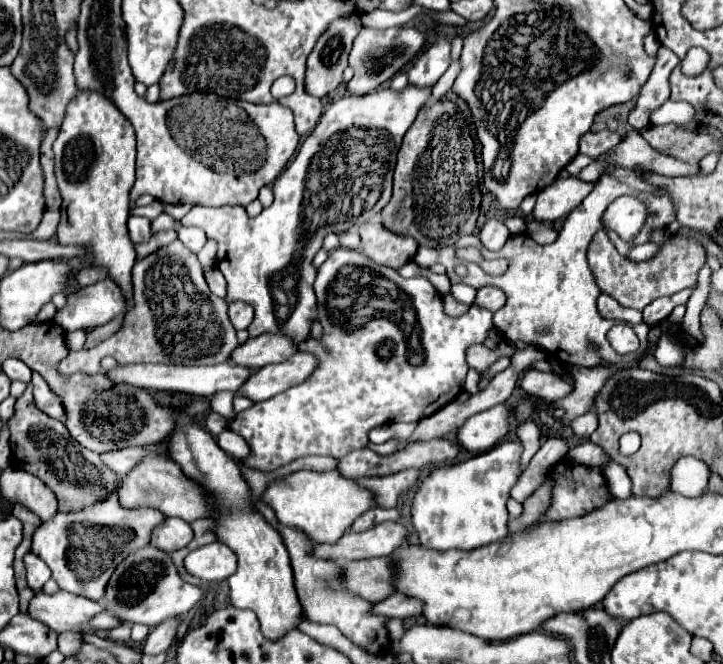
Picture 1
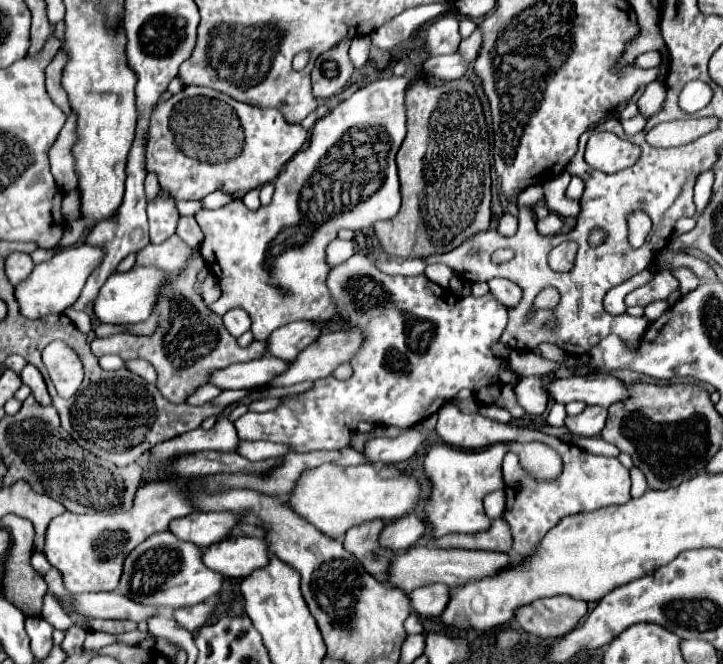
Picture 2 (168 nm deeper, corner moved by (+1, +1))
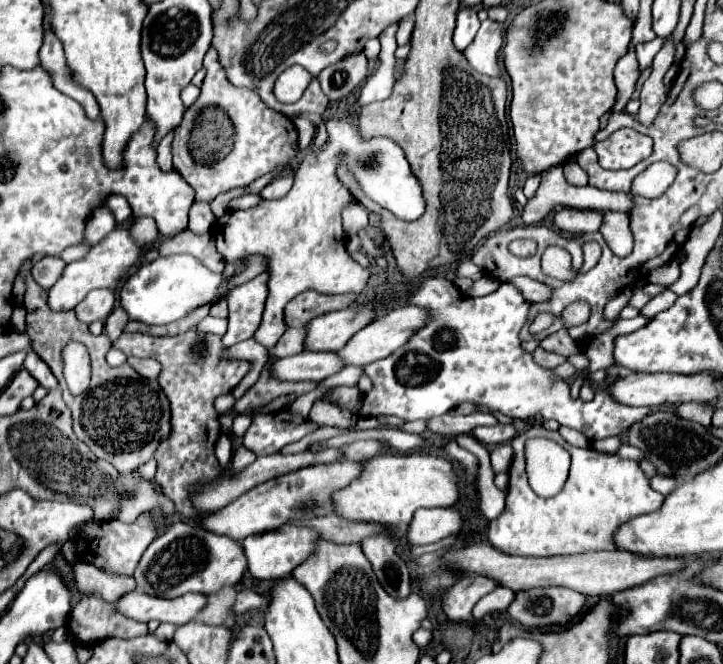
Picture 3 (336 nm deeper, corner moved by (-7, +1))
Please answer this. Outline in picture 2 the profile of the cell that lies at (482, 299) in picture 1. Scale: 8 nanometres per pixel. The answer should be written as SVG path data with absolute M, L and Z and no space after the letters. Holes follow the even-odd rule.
M491 279L489 281L489 291L505 307L515 307L521 301L521 289L509 279Z

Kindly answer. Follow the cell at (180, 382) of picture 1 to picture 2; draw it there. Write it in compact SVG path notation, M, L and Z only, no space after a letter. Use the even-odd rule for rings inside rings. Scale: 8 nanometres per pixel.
M265 355L261 359L217 369L217 371L209 373L209 383L219 389L253 391L253 389L265 387L273 377L277 377L281 373L281 369L285 369L285 365L287 365L287 361Z

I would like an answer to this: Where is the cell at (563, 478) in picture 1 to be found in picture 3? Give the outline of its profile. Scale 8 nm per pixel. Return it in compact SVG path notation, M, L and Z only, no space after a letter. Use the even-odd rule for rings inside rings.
M541 425L517 433L513 441L515 447L513 463L509 469L509 489L505 497L503 513L489 521L487 537L491 545L509 555L527 557L553 557L553 555L577 555L587 551L617 549L613 535L621 523L631 521L641 513L655 511L663 505L663 495L651 489L649 477L639 467L639 461L623 459L619 455L599 453L595 449L579 449L563 441L557 431L547 431ZM529 437L545 437L557 441L571 455L571 473L565 489L549 499L539 499L529 487L525 470L525 441Z

